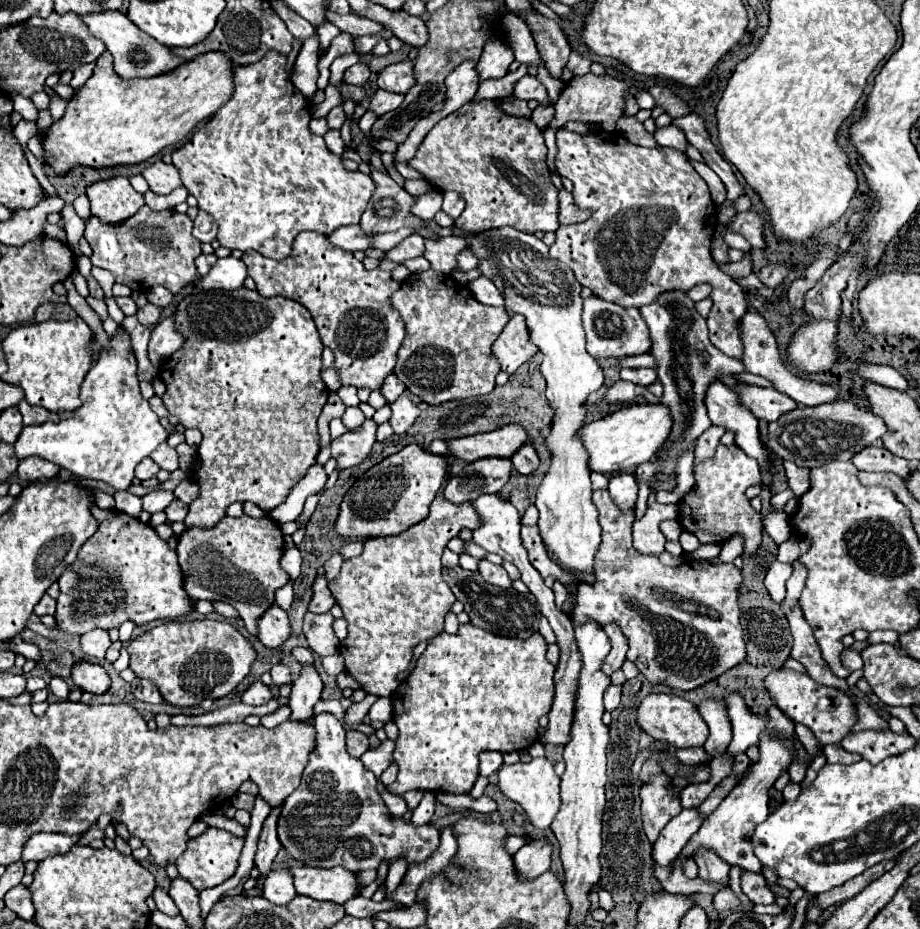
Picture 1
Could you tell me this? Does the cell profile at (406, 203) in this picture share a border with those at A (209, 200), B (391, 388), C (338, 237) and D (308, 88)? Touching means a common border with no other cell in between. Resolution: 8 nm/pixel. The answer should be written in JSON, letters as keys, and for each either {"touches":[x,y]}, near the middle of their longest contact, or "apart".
{"A":{"touches":[369,198]},"B":"apart","C":{"touches":[362,229]},"D":"apart"}

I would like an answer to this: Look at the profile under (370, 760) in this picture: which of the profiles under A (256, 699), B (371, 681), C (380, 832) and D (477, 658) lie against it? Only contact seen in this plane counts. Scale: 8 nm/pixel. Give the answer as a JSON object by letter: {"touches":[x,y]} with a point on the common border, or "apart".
{"A":"apart","B":"apart","C":{"touches":[368,769]},"D":{"touches":[393,750]}}

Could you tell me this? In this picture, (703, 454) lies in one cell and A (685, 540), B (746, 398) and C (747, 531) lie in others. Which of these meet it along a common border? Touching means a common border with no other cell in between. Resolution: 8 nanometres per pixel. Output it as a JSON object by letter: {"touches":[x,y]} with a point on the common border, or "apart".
{"A":"apart","B":"apart","C":{"touches":[710,457]}}

